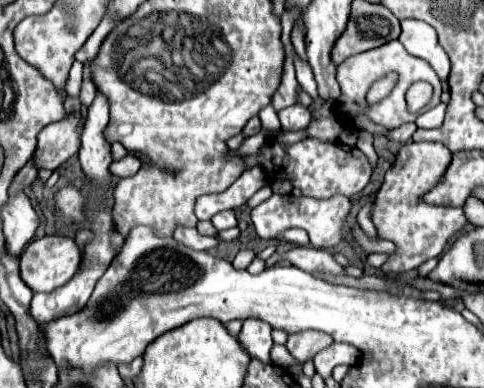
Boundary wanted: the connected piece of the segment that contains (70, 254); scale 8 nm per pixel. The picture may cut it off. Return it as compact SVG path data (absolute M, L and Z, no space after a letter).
M43 236L39 240L33 240L19 258L21 278L25 280L25 284L29 284L33 292L51 292L63 286L75 276L79 264L81 264L81 252L75 240L69 236Z

